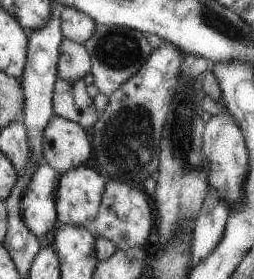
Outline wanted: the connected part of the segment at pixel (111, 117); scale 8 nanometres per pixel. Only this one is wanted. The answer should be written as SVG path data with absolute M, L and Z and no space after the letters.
M163 42L136 75L110 94L107 109L93 125L91 141L91 163L103 175L105 184L121 181L125 185L142 186L147 177L155 176L161 154L161 131L179 85L183 55L177 45Z

